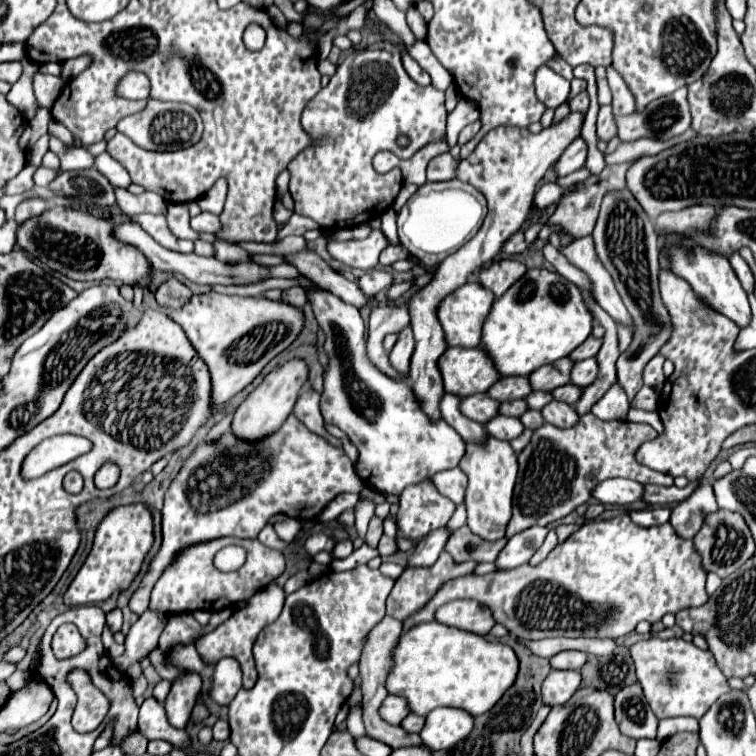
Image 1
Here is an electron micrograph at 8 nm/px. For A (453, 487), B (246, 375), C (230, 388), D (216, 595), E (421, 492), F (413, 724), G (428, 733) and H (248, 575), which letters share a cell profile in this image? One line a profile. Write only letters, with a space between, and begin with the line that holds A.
A
B C
D H
E
F
G

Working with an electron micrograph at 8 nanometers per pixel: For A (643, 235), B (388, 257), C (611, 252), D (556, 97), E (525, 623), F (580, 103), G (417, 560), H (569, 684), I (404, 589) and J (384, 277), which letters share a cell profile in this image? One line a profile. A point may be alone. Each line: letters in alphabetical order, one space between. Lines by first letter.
A C
B
D
E
F
G
H
I
J

